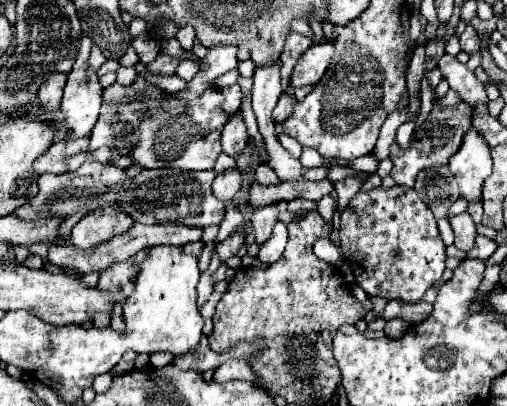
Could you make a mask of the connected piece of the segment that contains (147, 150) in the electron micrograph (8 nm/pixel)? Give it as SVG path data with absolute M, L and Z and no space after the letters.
M136 75L134 83L130 83L130 85L114 83L114 85L104 89L104 101L108 101L108 103L112 103L116 99L132 97L132 95L136 95L134 101L118 105L118 115L116 115L118 121L112 127L114 127L114 139L116 141L120 141L120 137L126 137L126 127L130 127L128 141L132 141L134 149L128 157L132 159L134 165L140 165L146 169L174 167L174 169L186 169L186 171L206 171L206 169L214 167L216 157L222 153L220 131L222 131L222 125L228 121L228 115L220 107L222 105L222 93L218 89L208 89L206 93L202 93L202 97L196 97L192 101L184 101L184 99L170 97L164 89L160 89L158 85L152 85L142 75Z

